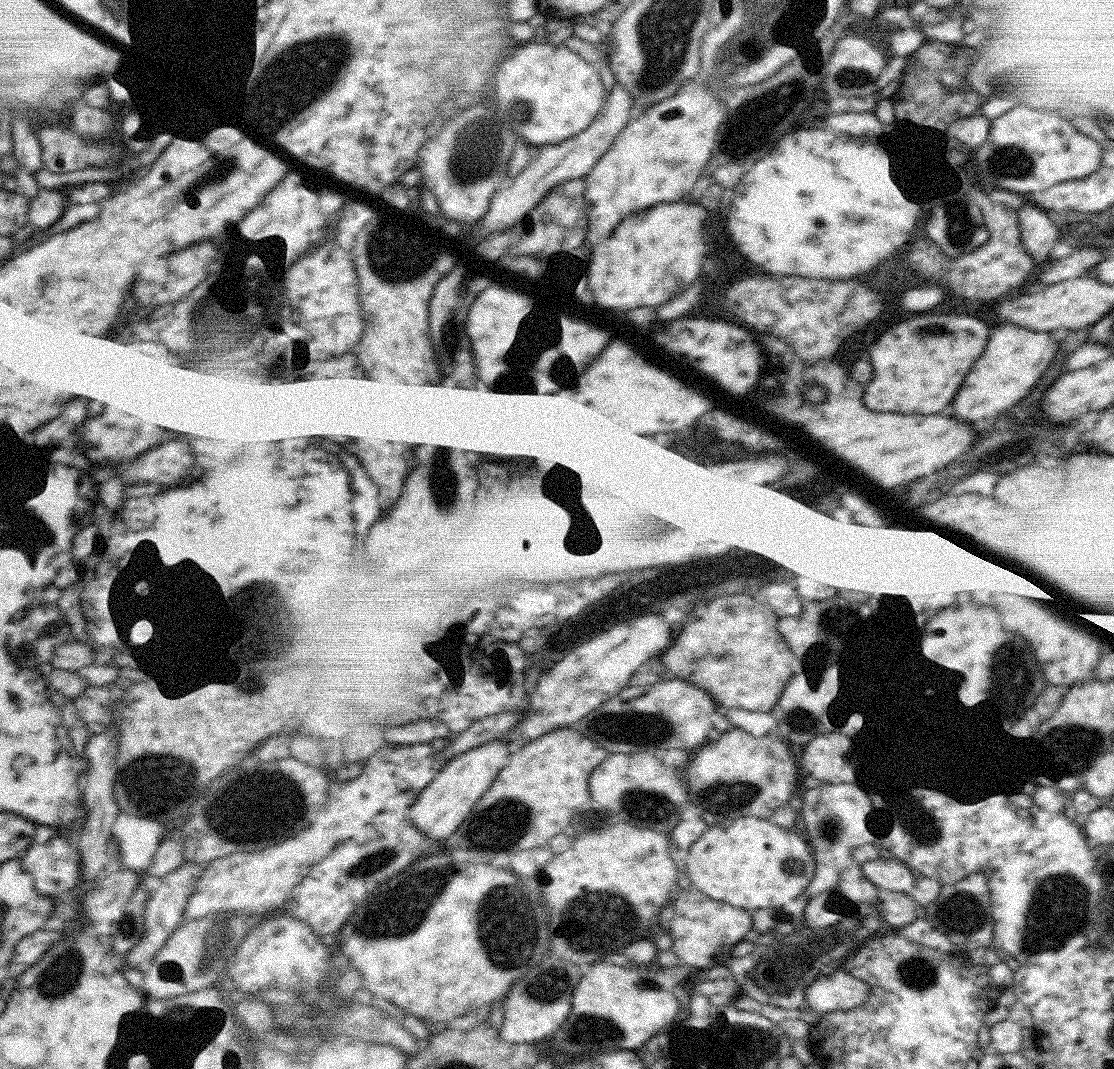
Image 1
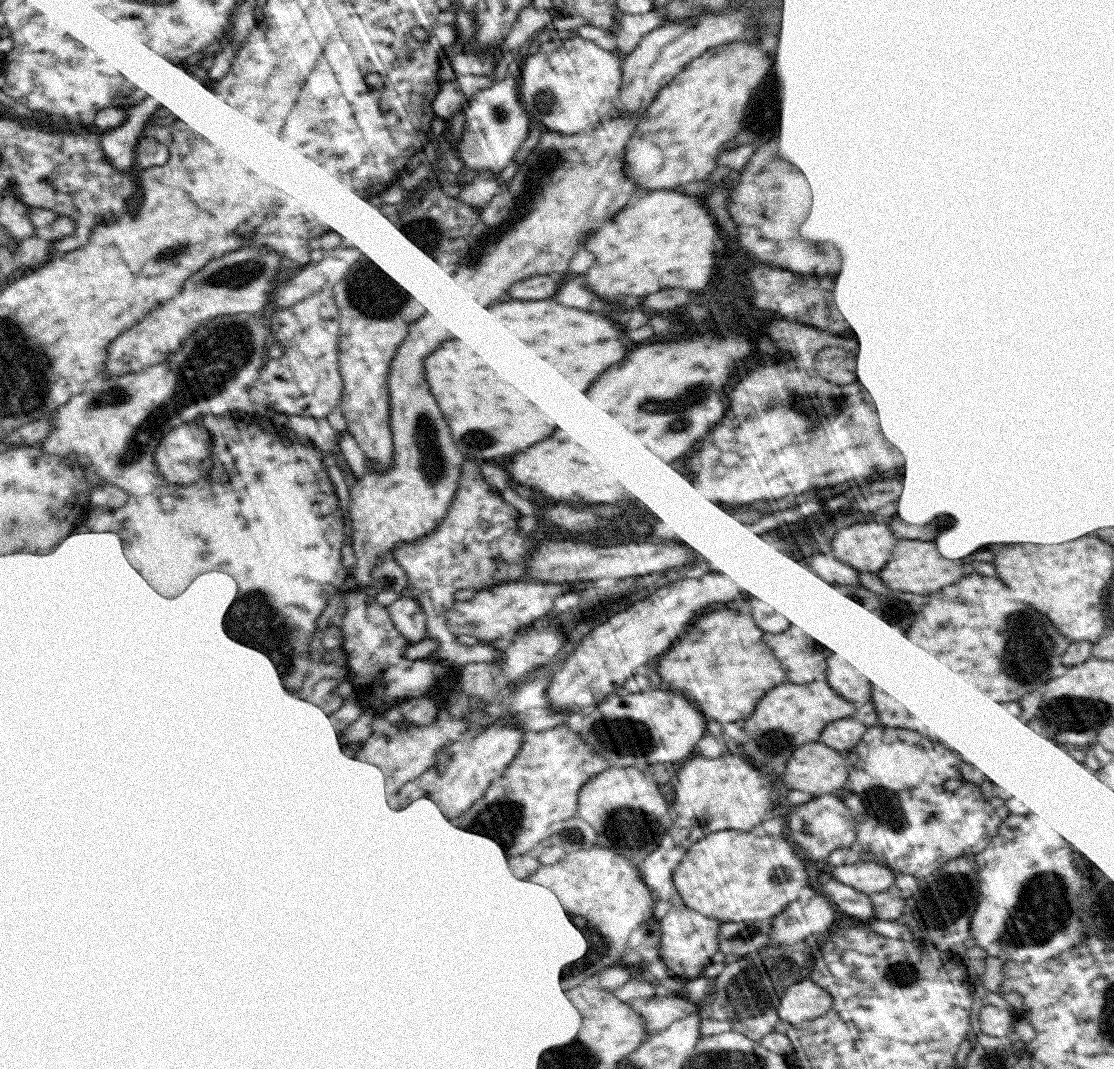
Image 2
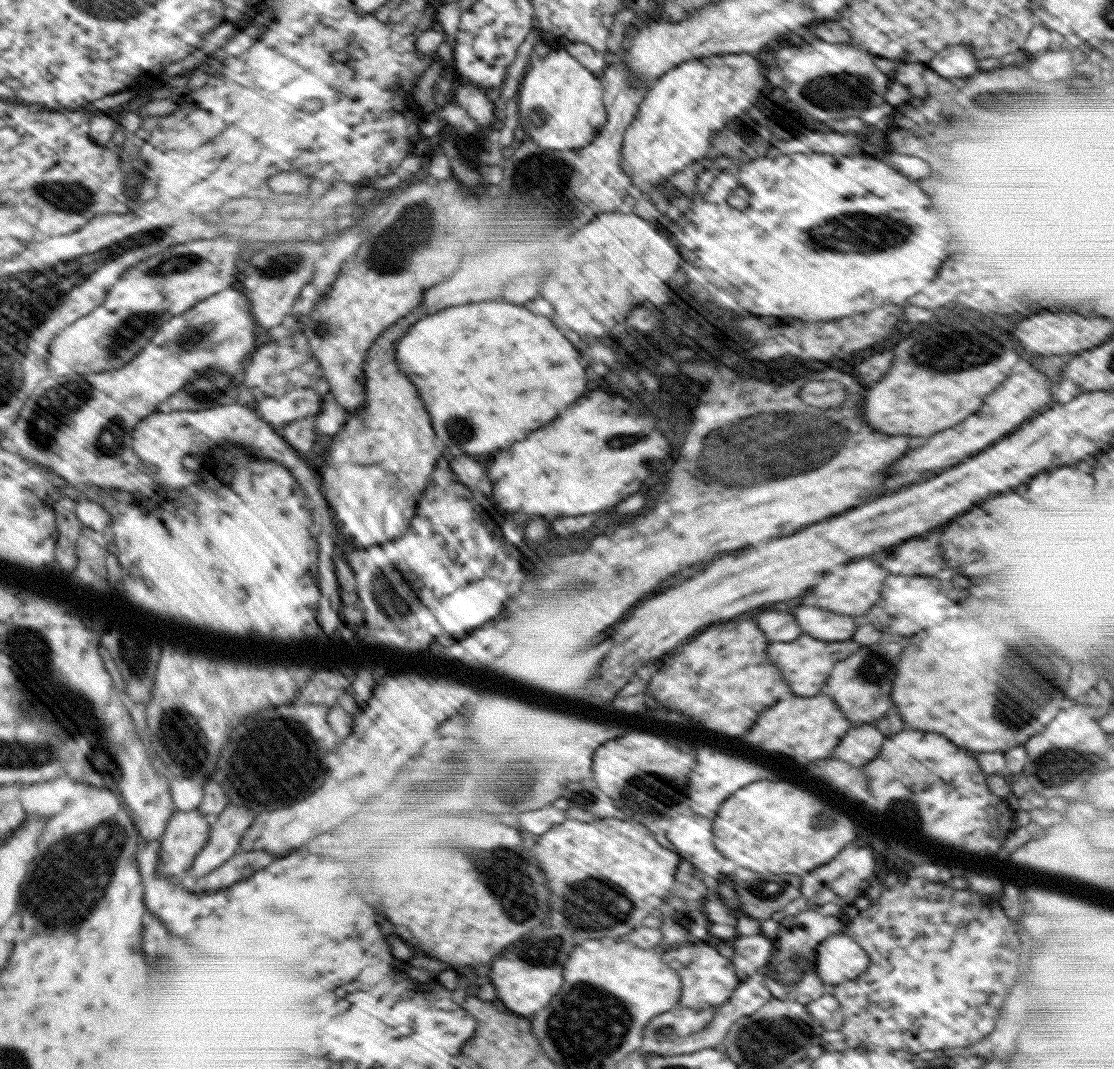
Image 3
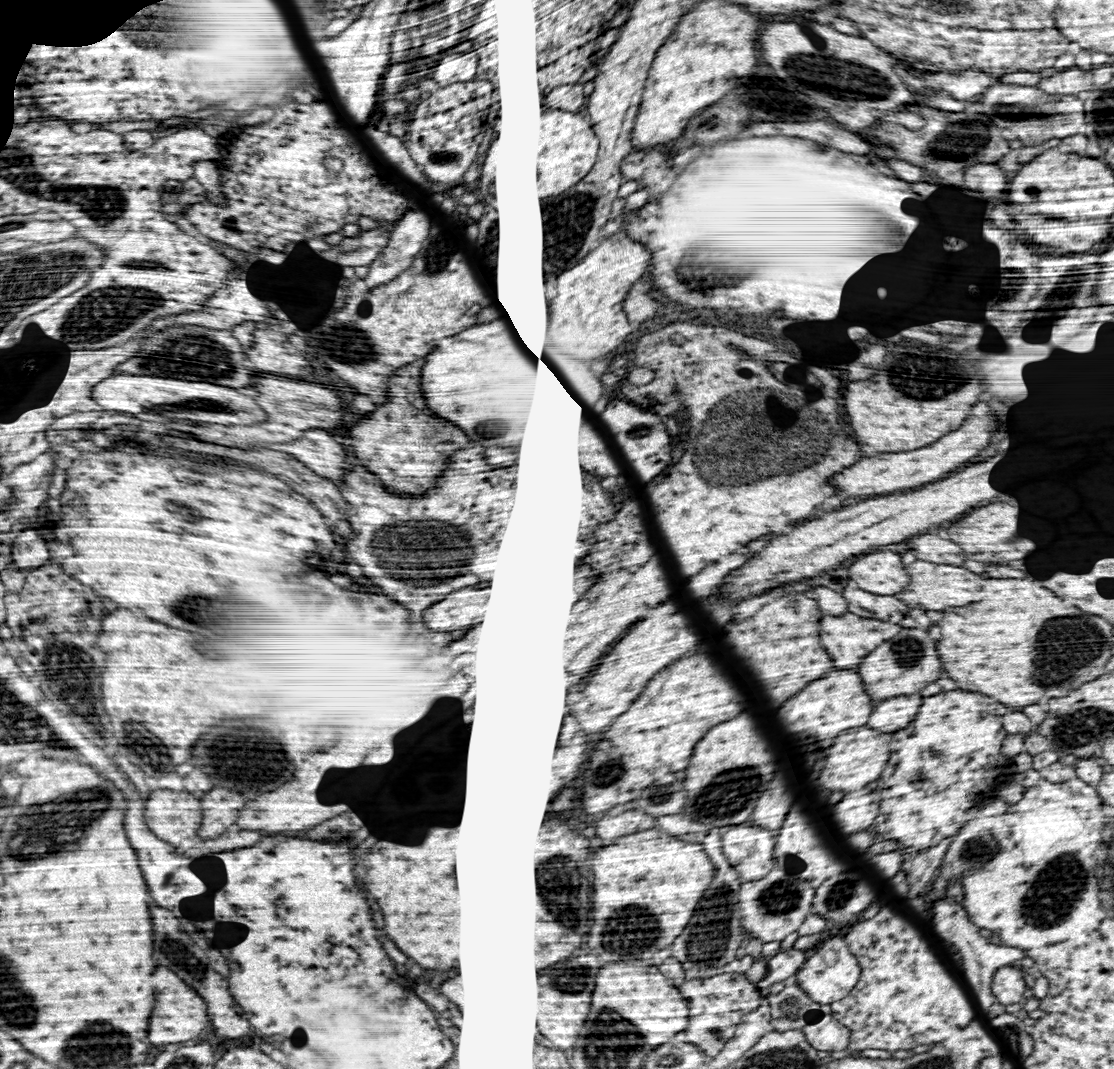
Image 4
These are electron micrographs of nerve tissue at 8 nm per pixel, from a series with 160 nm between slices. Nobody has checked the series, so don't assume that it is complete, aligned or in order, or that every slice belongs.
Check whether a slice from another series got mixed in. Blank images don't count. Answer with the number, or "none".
none

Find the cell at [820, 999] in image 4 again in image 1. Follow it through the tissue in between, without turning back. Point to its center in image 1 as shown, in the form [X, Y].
[840, 991]

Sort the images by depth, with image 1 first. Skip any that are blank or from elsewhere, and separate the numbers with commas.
1, 2, 3, 4

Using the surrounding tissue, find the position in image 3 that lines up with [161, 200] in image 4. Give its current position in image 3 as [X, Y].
[138, 189]

